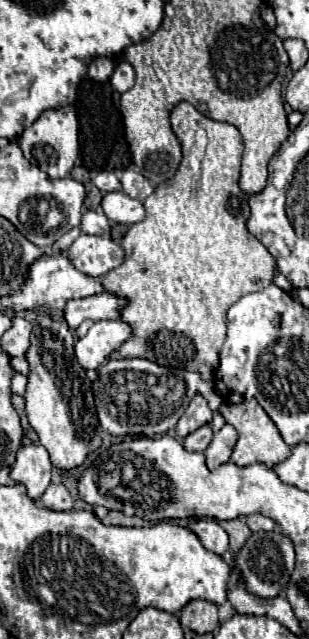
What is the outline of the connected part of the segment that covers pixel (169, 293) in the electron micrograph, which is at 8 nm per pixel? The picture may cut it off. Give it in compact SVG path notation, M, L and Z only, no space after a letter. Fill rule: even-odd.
M181 102L173 108L171 126L183 146L183 160L177 174L169 182L159 184L145 200L145 220L129 226L121 242L125 262L103 276L103 286L107 292L131 300L121 312L121 320L133 328L133 338L119 348L123 358L147 358L159 366L187 368L199 372L203 380L213 380L225 342L229 306L243 294L273 284L277 264L269 250L247 230L247 194L237 184L243 152L241 132L233 124L207 118L189 102Z

